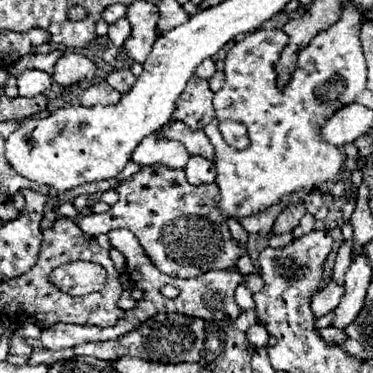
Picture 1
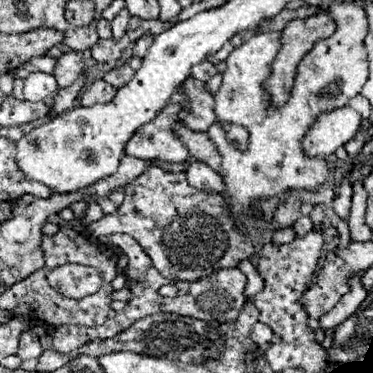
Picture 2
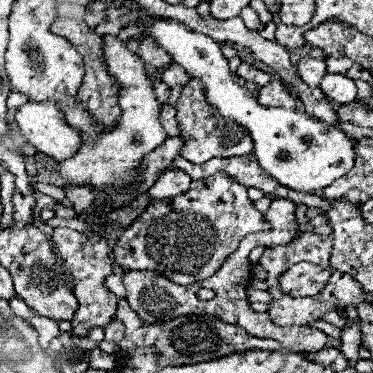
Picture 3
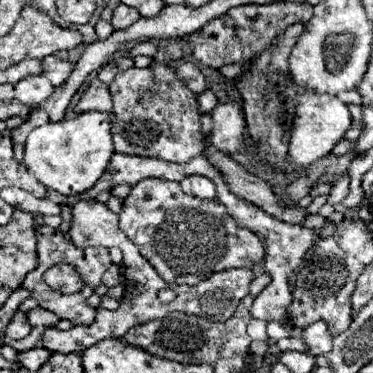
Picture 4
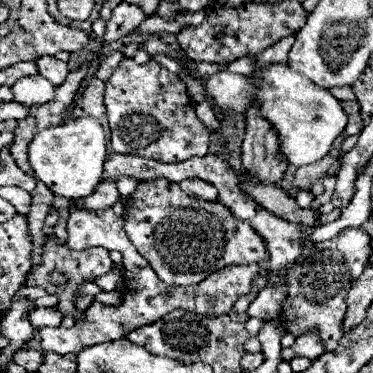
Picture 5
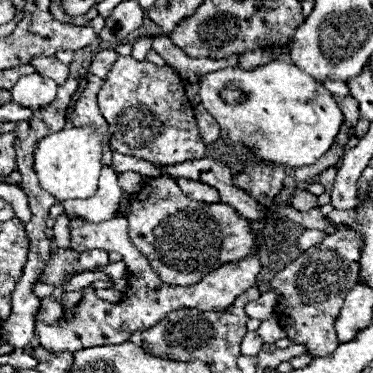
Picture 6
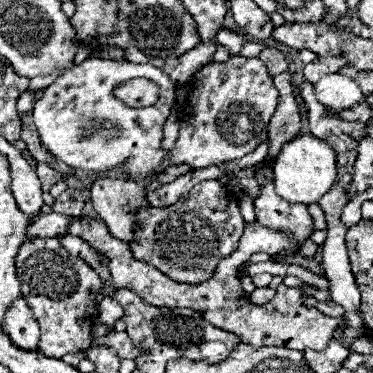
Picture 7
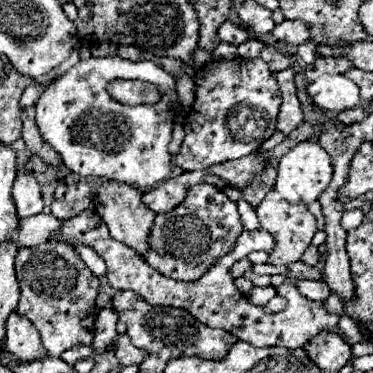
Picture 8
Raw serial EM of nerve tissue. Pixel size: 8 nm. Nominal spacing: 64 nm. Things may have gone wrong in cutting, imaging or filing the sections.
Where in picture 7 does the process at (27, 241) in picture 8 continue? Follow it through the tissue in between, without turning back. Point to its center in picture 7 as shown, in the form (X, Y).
(44, 226)

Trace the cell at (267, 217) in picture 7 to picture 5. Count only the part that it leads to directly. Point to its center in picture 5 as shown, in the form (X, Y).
(105, 194)

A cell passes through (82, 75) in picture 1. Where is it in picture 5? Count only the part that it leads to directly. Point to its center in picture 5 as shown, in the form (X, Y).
(55, 71)

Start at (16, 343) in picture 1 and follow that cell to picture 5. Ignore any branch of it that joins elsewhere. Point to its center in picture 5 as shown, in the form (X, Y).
(15, 325)

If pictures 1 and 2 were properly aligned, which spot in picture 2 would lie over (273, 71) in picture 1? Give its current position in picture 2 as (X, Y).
(275, 73)

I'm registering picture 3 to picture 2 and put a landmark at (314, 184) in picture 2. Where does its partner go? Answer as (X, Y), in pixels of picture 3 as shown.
(55, 180)

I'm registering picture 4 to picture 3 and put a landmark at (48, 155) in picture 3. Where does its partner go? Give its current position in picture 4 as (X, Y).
(324, 155)

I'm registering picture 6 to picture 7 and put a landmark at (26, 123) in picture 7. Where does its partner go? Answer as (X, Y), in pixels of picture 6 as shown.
(346, 123)

